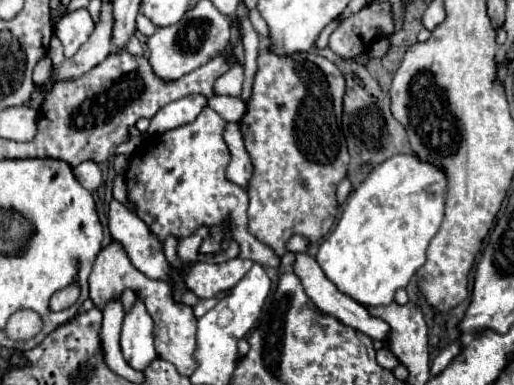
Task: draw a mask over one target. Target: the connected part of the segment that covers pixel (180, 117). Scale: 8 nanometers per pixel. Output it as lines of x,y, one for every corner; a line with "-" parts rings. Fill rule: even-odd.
194,95
194,97
184,97
184,99
178,99
178,101
172,101
170,105
162,107
152,117
148,133
150,135
158,135
158,133
166,133
170,129
182,127
186,123
192,123
198,117
198,113
202,111
202,107
206,107
206,97
202,97
202,95

